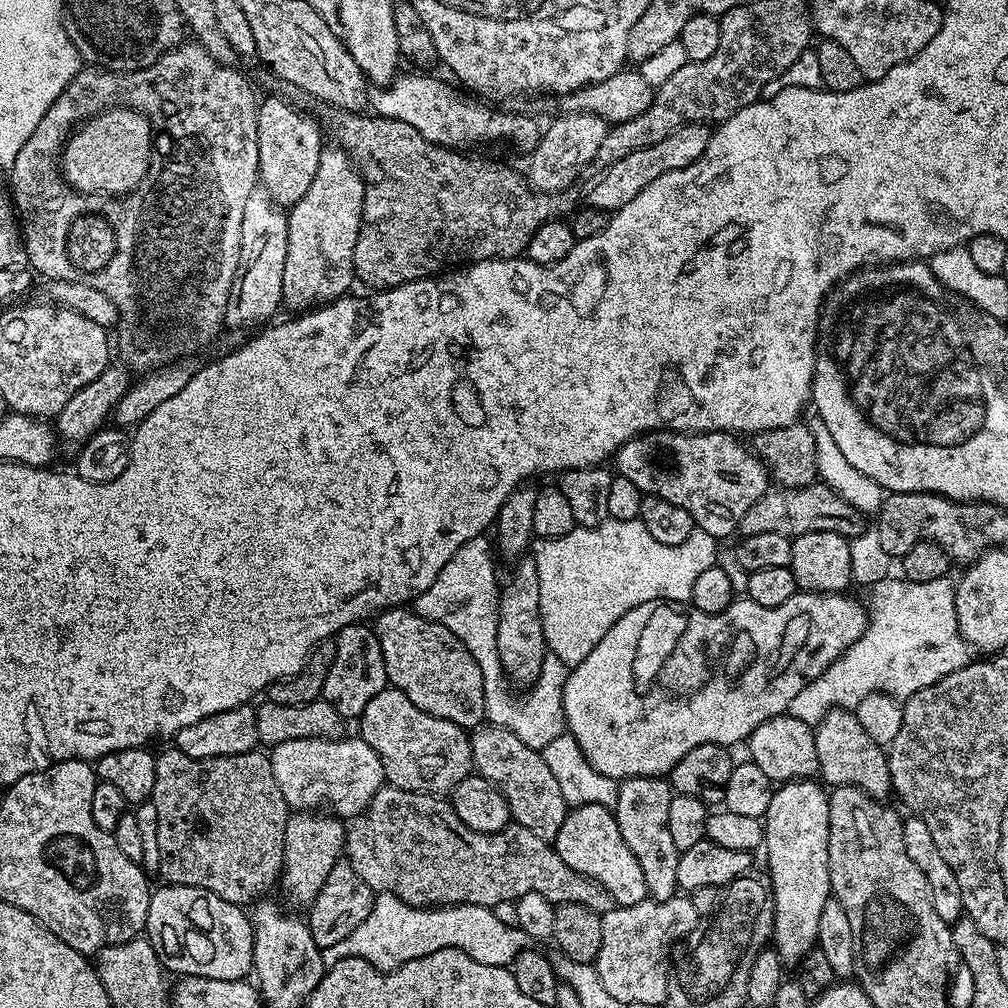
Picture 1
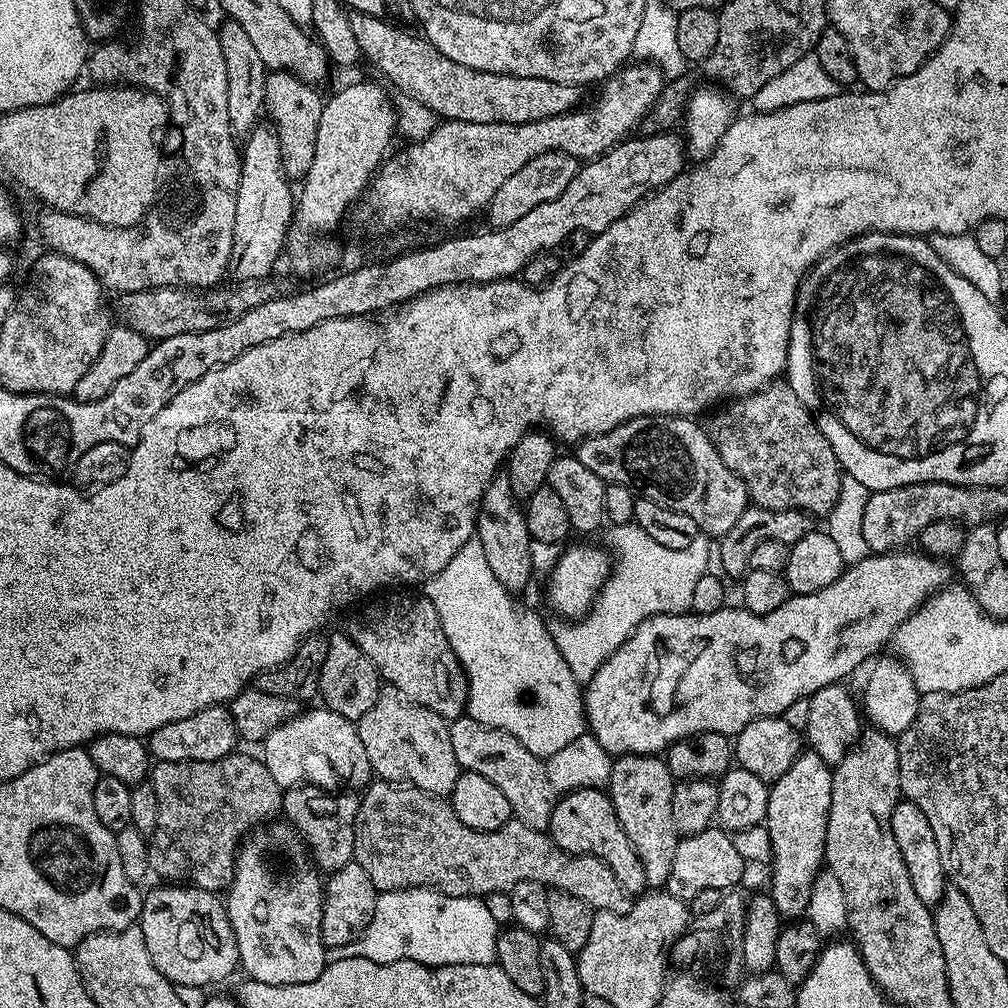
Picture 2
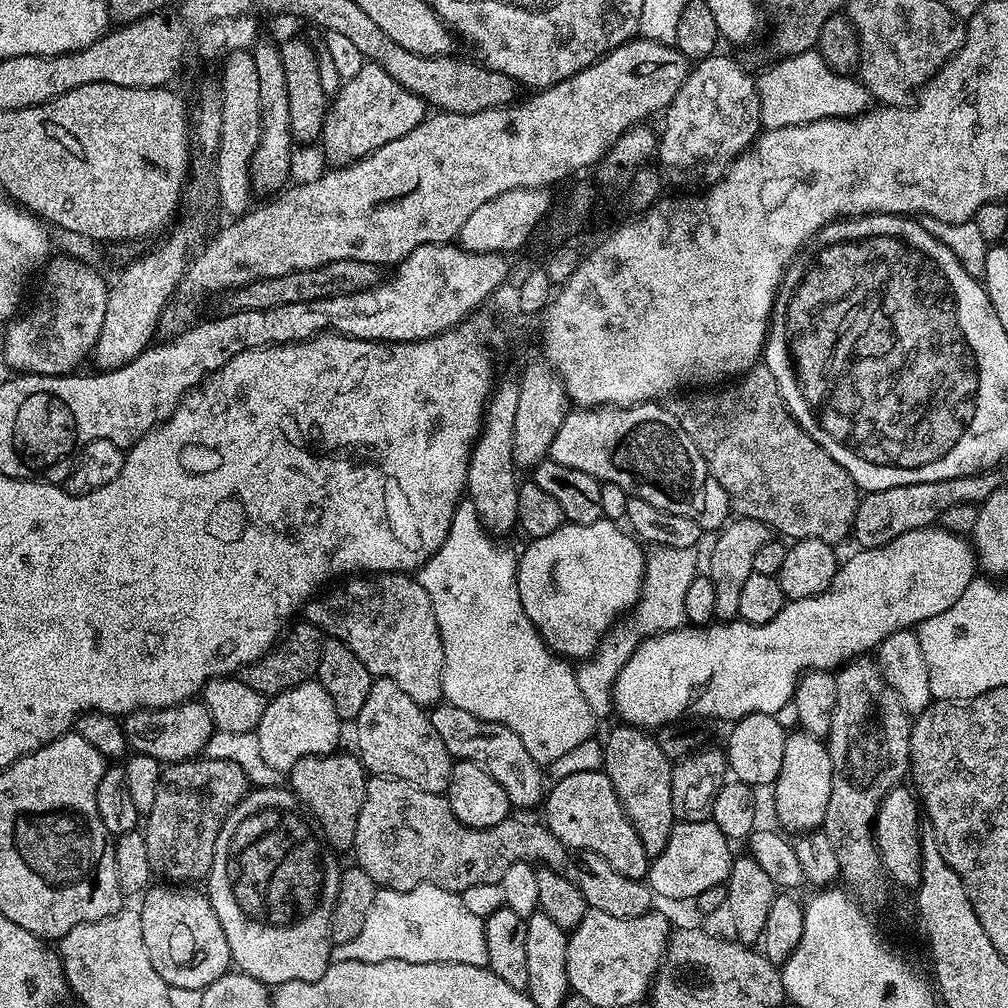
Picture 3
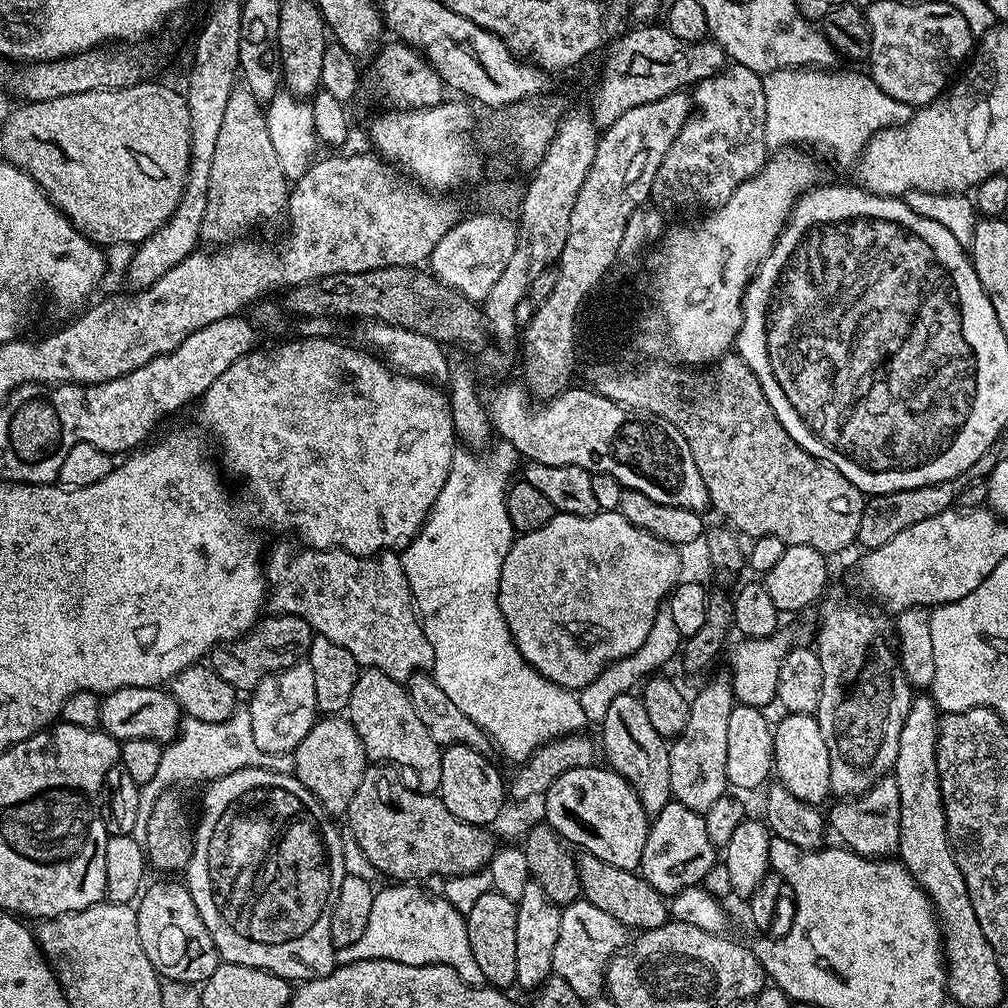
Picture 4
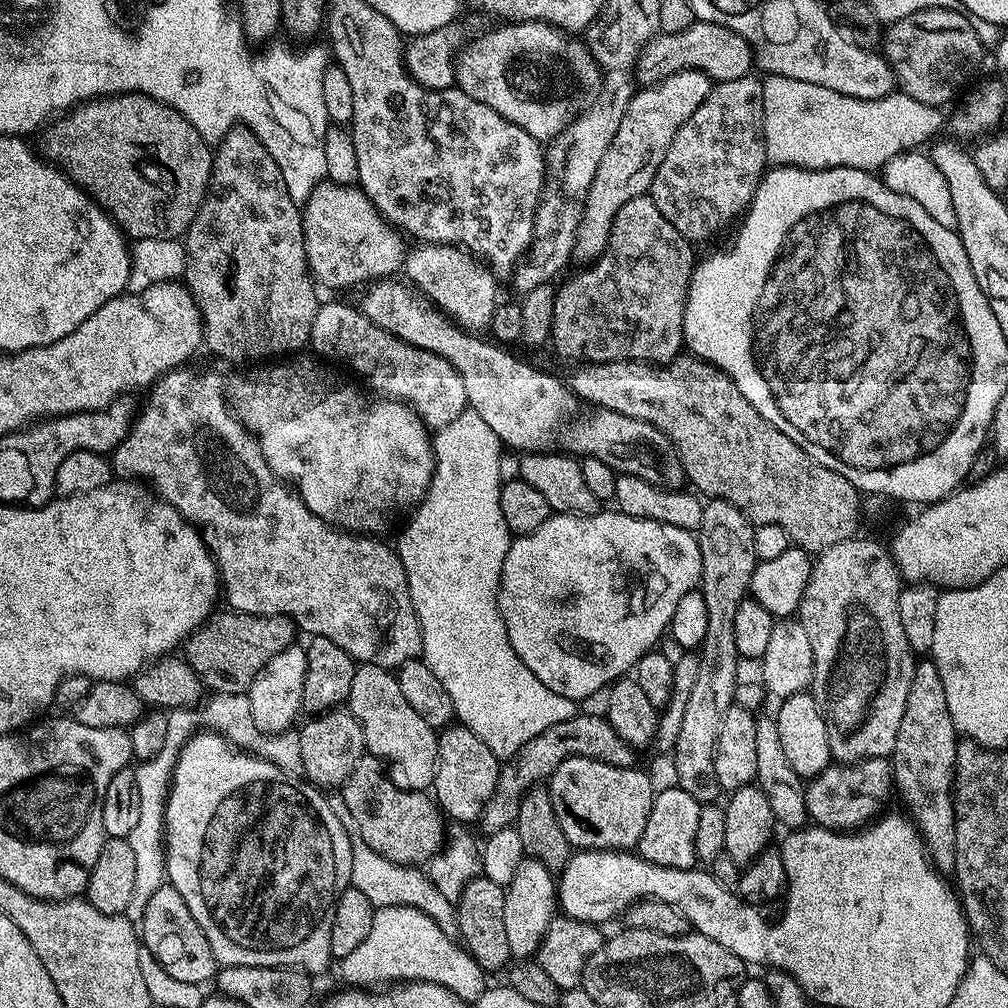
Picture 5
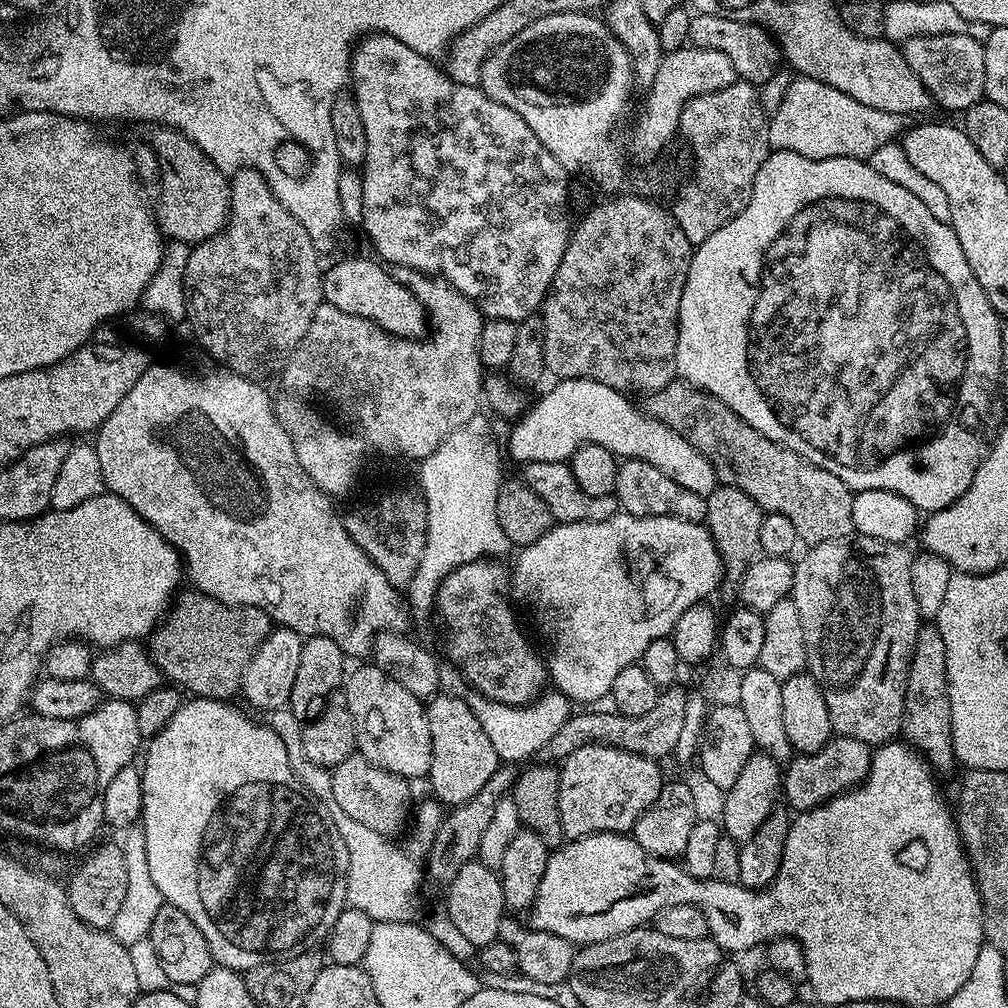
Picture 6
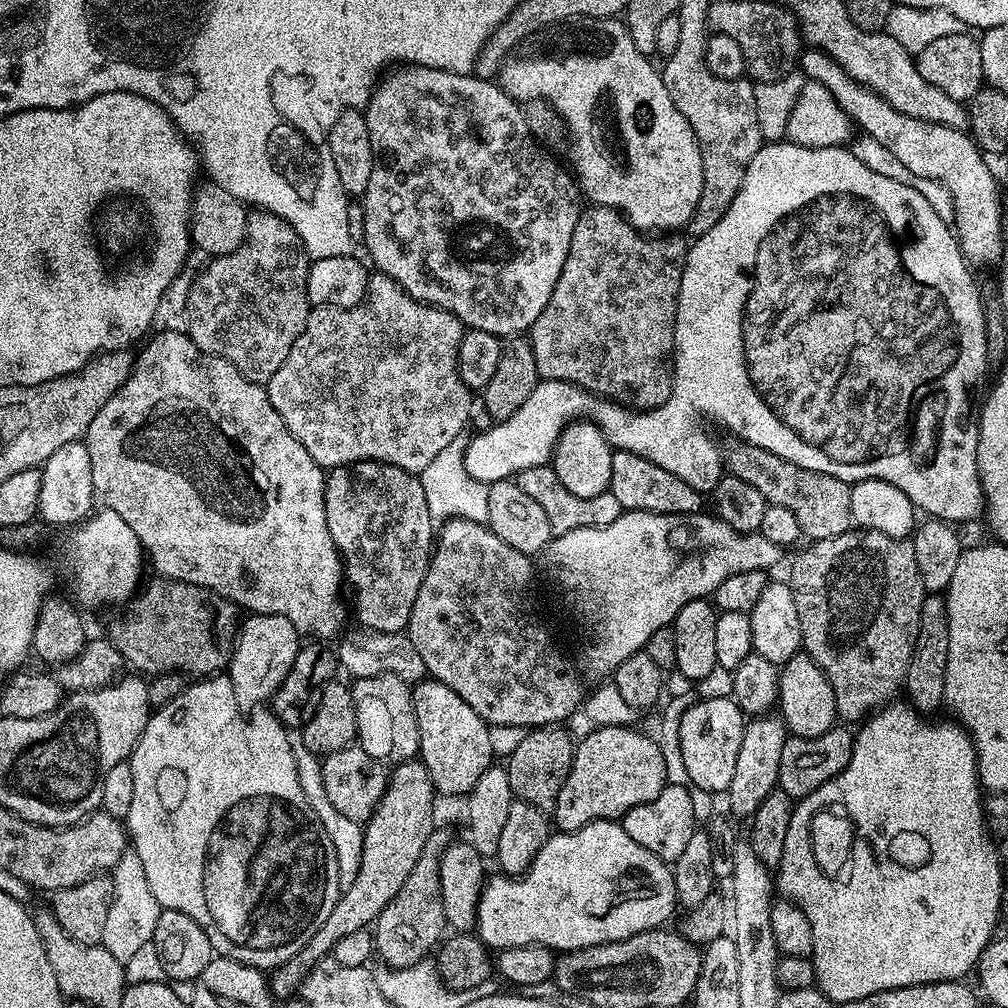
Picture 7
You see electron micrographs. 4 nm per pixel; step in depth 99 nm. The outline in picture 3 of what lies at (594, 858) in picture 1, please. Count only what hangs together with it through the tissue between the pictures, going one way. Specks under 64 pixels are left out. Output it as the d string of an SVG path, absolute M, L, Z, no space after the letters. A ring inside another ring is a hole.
M604 771L570 774L570 778L555 781L547 789L543 808L543 823L569 850L598 854L626 878L644 880L647 877L650 858Z

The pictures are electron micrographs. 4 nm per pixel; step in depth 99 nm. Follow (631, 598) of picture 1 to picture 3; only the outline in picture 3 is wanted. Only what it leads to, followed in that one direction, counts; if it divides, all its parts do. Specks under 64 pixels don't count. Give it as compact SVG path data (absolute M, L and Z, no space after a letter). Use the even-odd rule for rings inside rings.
M657 548L647 553L644 565L644 578L640 598L636 601L628 620L628 632L616 640L615 655L627 657L637 651L638 641L642 636L654 636L658 630L674 630L686 624L686 589L698 575L696 568L697 553L691 548Z

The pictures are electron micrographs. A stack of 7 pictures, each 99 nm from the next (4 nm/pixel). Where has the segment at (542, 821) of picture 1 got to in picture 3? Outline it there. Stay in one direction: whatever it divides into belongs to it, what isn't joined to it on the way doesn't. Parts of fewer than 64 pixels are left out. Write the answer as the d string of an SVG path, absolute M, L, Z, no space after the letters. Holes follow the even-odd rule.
M441 702L428 712L430 722L438 738L442 738L446 750L453 761L465 760L474 762L474 766L482 766L502 790L506 790L506 798L513 809L532 808L541 803L546 795L546 783L542 773L542 765L530 756L518 734L514 734L506 725L494 721L479 720L474 714L459 709L447 702Z

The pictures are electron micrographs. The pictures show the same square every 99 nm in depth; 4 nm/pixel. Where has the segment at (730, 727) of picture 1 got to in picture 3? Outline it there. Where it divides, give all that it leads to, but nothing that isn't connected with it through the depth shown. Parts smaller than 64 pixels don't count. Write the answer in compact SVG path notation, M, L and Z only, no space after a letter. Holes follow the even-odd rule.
M929 526L910 530L906 534L898 534L898 538L894 538L889 544L883 544L880 548L860 548L845 564L843 561L837 567L830 586L826 590L822 590L822 594L801 600L788 600L778 614L778 618L770 618L770 622L746 622L737 618L727 621L726 626L685 626L674 630L658 630L654 636L640 637L638 650L623 661L618 670L616 683L610 690L610 698L614 701L615 715L620 715L623 723L637 726L670 724L673 723L674 718L700 718L696 716L717 716L720 720L728 720L727 722L735 722L744 716L759 712L775 716L776 712L782 710L782 706L790 703L792 697L795 696L796 685L803 673L809 670L827 672L839 669L845 662L879 649L880 643L890 634L915 629L926 618L934 618L934 614L942 614L942 610L950 610L950 606L954 606L954 602L958 602L958 598L962 598L962 590L966 590L966 586L970 586L970 582L977 579L977 576L976 554L971 543L965 537L950 534L938 526Z

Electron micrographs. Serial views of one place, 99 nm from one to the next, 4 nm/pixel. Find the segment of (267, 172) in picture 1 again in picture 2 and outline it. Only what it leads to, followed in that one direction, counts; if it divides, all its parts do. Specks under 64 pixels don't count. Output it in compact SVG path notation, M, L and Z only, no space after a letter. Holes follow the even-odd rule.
M269 71L266 78L266 94L264 108L267 119L278 134L278 146L282 146L282 166L284 175L289 178L303 178L310 170L310 162L314 162L314 142L318 138L318 118L324 109L325 97L316 93L317 89L305 80L300 80L289 72Z

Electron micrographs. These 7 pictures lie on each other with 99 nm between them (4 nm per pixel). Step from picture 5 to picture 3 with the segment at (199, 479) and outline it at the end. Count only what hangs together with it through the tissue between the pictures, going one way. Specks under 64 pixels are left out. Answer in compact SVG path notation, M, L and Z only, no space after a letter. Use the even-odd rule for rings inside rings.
M378 572L356 574L340 583L332 586L337 588L324 590L329 592L321 591L311 597L302 609L303 619L315 624L325 637L350 646L354 658L366 666L373 678L385 676L390 682L398 682L414 703L421 706L441 703L444 695L442 638L430 596L419 579L403 572Z

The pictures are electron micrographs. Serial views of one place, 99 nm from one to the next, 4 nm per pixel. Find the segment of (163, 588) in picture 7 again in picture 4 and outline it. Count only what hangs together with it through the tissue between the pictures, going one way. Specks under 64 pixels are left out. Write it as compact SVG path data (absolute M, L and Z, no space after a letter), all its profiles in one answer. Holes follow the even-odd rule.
M268 614L239 640L219 645L211 653L210 666L223 680L230 682L230 686L248 694L262 682L262 678L307 661L313 635L312 628L302 618Z

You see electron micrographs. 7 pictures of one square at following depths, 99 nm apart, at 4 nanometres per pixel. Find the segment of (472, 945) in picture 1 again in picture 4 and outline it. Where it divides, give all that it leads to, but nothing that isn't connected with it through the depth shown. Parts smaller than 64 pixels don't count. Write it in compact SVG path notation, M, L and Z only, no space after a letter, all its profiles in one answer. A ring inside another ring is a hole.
M404 882L399 886L392 886L396 888L380 888L374 898L374 906L370 910L370 922L366 922L366 931L363 932L362 938L358 938L358 942L352 943L350 946L345 948L336 949L336 962L337 965L341 964L353 964L359 960L393 960L394 962L402 962L406 966L426 966L427 964L445 964L450 966L458 974L458 978L462 978L467 984L474 984L477 986L485 983L484 975L482 970L478 966L478 962L474 962L474 950L470 950L470 938L468 937L468 925L466 923L466 916L463 911L460 912L451 904L448 900L443 900L440 896L431 896L428 892L423 892L423 887L417 886L412 882Z

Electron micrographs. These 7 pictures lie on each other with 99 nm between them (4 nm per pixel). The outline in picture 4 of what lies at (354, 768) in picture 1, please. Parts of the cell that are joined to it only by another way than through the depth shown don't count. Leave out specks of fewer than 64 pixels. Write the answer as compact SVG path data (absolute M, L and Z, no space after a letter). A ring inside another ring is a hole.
M307 662L295 664L286 670L262 678L262 682L252 689L250 699L252 701L246 704L246 711L250 714L254 742L257 743L258 750L266 750L270 754L295 752L297 746L302 742L302 738L306 738L306 734L310 734L310 730L318 719L316 695L314 694L314 670L310 670Z

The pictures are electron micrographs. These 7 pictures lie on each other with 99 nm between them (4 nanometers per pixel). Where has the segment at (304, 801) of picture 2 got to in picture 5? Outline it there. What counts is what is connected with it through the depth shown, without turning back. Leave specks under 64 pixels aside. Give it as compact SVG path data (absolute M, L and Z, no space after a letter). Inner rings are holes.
M344 706L313 715L309 720L312 721L305 728L299 729L300 767L303 775L321 789L339 789L348 780L350 770L354 770L356 763L366 754L362 726Z

